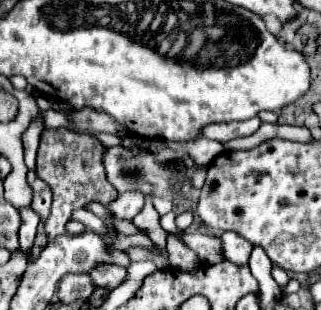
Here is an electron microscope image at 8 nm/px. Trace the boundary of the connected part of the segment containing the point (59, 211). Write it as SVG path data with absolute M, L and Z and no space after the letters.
M44 129L40 137L40 149L36 157L36 173L54 193L52 211L46 219L46 235L54 239L58 235L70 235L66 231L66 223L72 217L72 211L84 209L88 203L98 201L106 209L118 197L118 191L106 179L106 171L102 167L102 151L106 147L92 135L72 133L68 129Z

